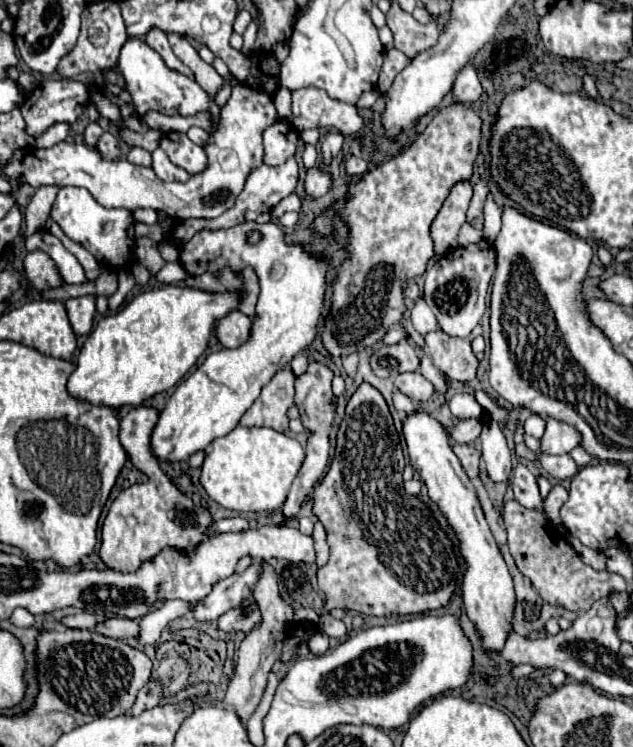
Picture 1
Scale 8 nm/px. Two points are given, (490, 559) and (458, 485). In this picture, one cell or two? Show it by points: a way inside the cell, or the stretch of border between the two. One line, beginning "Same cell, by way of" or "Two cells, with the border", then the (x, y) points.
Same cell, by way of (473, 522)

